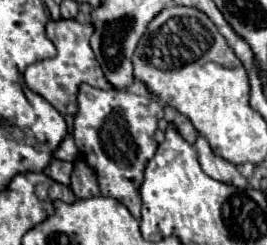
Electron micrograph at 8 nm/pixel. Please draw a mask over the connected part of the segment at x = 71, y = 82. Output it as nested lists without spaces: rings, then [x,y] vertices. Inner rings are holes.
[[[50,20],[46,24],[46,36],[48,36],[48,40],[54,42],[58,52],[54,58],[30,64],[24,72],[26,86],[32,92],[46,98],[60,114],[72,114],[72,116],[76,114],[76,94],[78,94],[78,86],[82,82],[96,86],[96,88],[104,88],[104,90],[110,88],[110,82],[106,80],[106,76],[102,76],[102,68],[90,48],[92,32],[94,32],[92,24],[80,24],[76,20],[60,20],[60,22]]]

